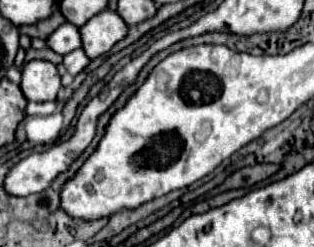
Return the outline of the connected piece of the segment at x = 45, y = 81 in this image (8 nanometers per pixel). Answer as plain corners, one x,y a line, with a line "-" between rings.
30,60
28,64
24,64
20,88
26,100
32,100
32,102
56,100
60,86
62,86
60,74
52,62

